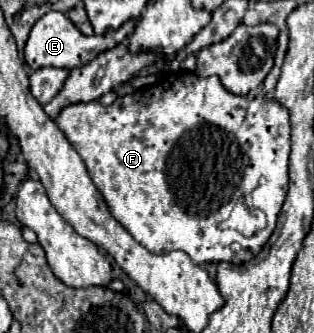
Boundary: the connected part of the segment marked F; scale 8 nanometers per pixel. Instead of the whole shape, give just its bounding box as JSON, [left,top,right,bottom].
[55,71,290,265]

